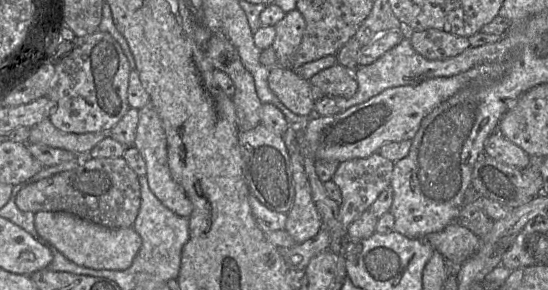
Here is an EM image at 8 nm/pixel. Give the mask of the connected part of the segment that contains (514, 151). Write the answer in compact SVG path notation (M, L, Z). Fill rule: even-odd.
M497 130L485 141L484 154L521 170L529 166L529 155Z

